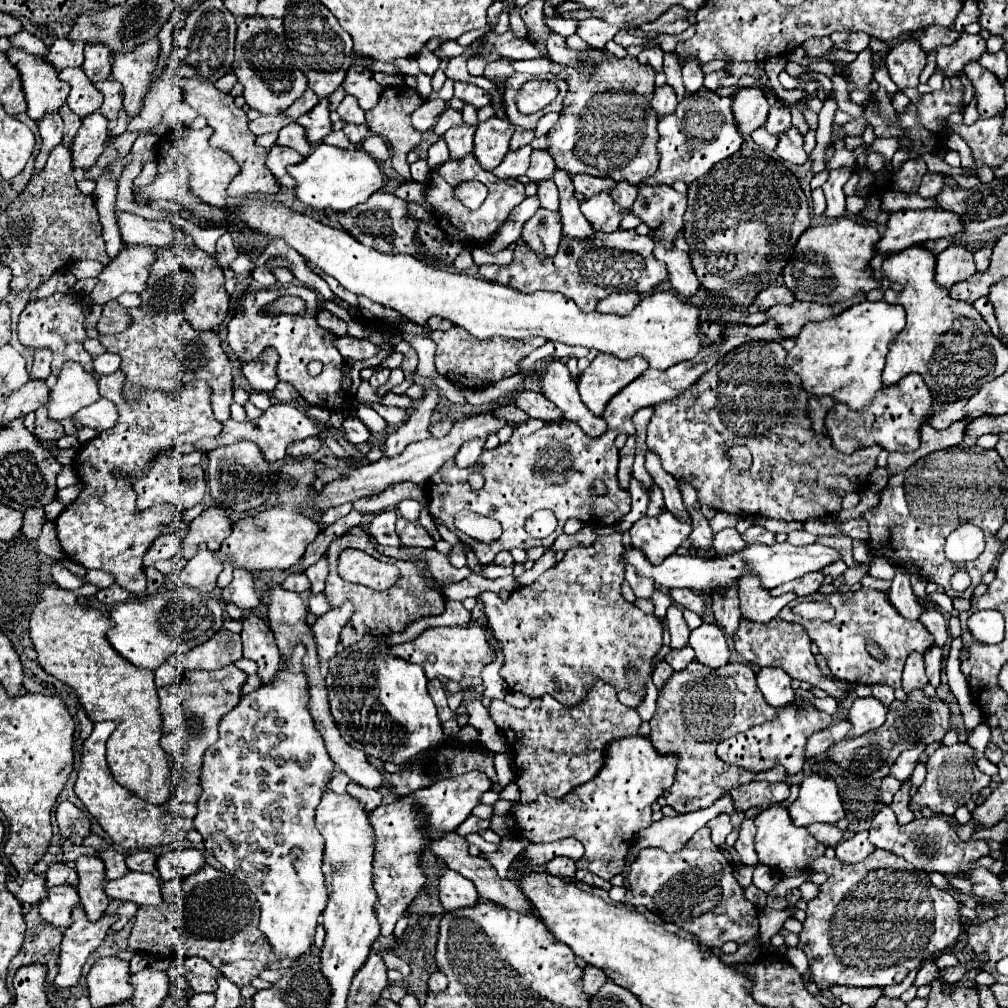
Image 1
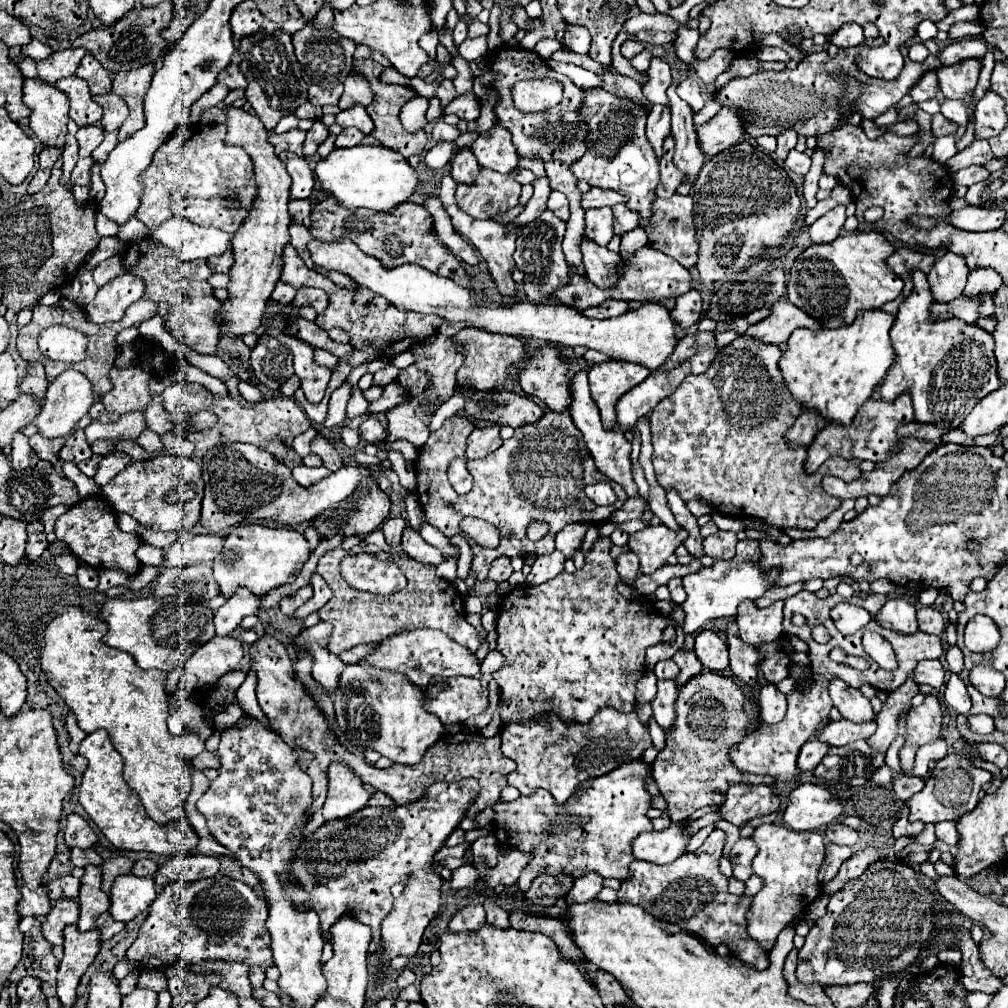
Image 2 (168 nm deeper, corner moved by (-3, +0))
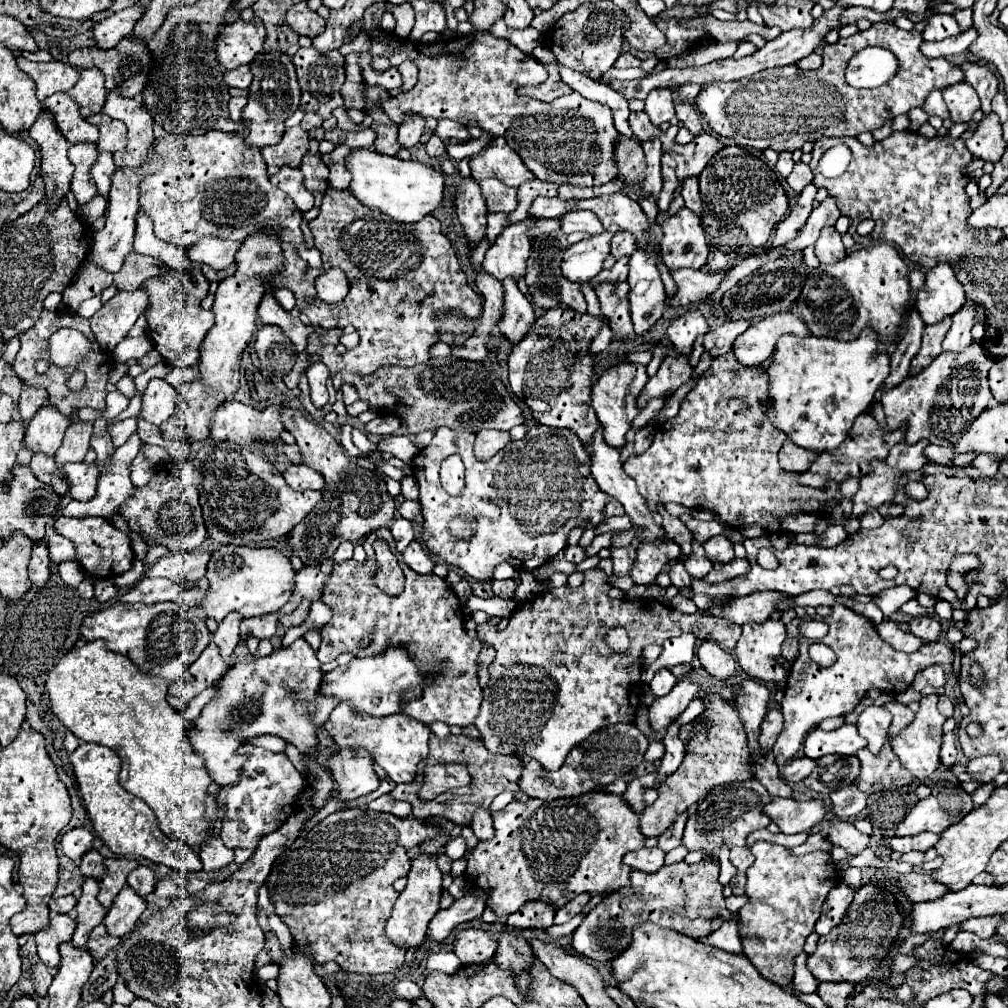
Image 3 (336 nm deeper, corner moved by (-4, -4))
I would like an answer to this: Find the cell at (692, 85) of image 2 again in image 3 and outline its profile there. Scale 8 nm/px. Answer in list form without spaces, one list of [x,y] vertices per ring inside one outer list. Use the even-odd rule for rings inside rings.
[[[677,102],[675,110],[677,110],[679,122],[685,128],[689,128],[693,134],[701,132],[701,128],[703,128],[703,116],[699,114],[699,110],[693,104],[689,104],[689,102]]]

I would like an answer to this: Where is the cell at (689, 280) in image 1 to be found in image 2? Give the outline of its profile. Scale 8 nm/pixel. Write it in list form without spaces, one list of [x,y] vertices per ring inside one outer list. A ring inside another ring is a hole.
[[[688,292],[676,298],[676,306],[672,310],[672,320],[682,326],[682,328],[690,328],[698,322],[698,318],[702,316],[702,298],[698,292]]]

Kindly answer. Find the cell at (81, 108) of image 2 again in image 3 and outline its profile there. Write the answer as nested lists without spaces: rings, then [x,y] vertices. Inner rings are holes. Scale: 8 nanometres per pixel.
[[[55,92],[43,102],[43,108],[49,108],[53,112],[57,128],[63,132],[69,144],[95,142],[99,138],[99,128],[95,128],[81,116],[79,104],[69,94]]]

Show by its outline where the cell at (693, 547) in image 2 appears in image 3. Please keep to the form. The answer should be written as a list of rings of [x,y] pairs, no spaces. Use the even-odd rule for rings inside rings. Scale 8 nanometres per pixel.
[[[693,538],[693,552],[689,556],[685,556],[683,564],[685,564],[685,570],[693,578],[701,578],[701,576],[705,576],[711,570],[711,562],[707,560],[703,546],[695,538]]]

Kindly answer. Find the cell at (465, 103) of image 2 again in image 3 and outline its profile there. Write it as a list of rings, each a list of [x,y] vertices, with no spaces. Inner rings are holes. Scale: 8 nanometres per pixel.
[[[447,118],[439,120],[435,134],[437,136],[443,136],[443,140],[447,140],[447,138],[459,138],[461,142],[467,142],[471,138],[469,130],[463,124],[459,124],[455,120],[447,120]]]

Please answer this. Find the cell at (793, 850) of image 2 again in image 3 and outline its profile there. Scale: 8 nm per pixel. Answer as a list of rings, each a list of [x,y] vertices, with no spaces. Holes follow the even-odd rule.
[[[755,842],[751,846],[751,852],[755,856],[755,862],[747,870],[747,888],[745,894],[749,896],[749,904],[745,904],[739,910],[741,918],[741,928],[739,934],[743,938],[743,952],[751,960],[751,964],[759,970],[761,976],[767,980],[787,986],[793,980],[793,958],[803,950],[805,938],[813,932],[815,920],[821,914],[823,900],[827,898],[829,890],[837,884],[837,872],[833,868],[833,860],[829,852],[811,852],[805,856],[795,856],[791,854],[789,848],[773,844],[773,842]]]

